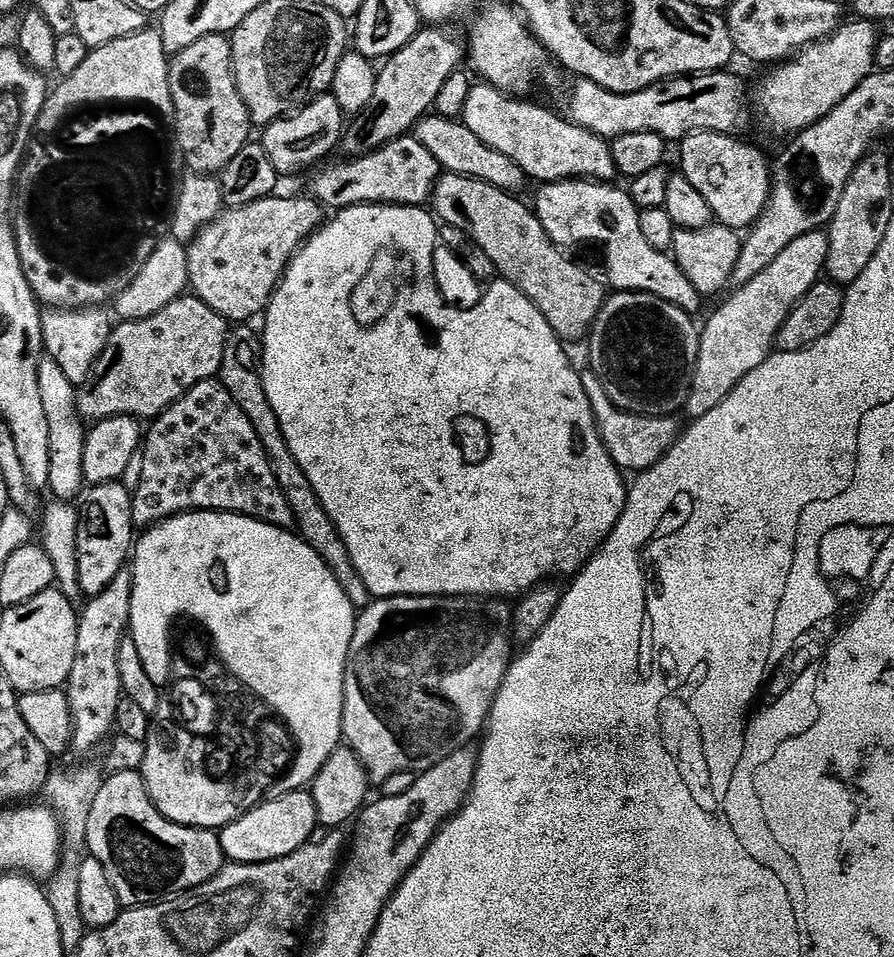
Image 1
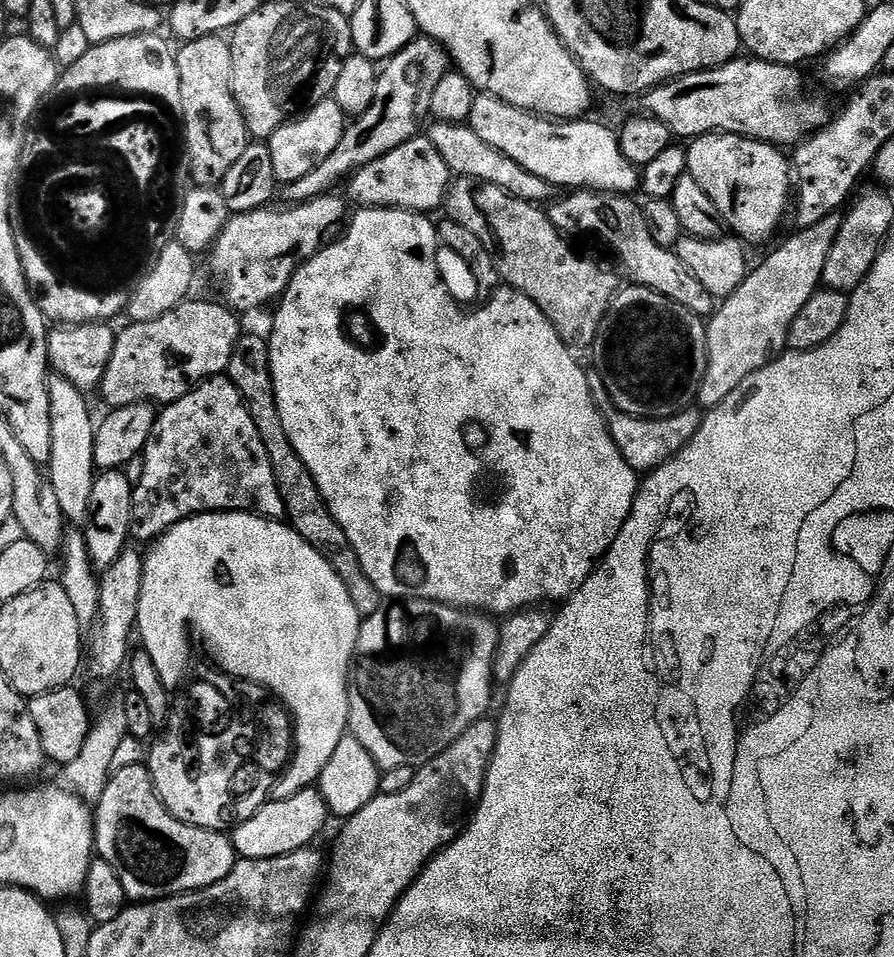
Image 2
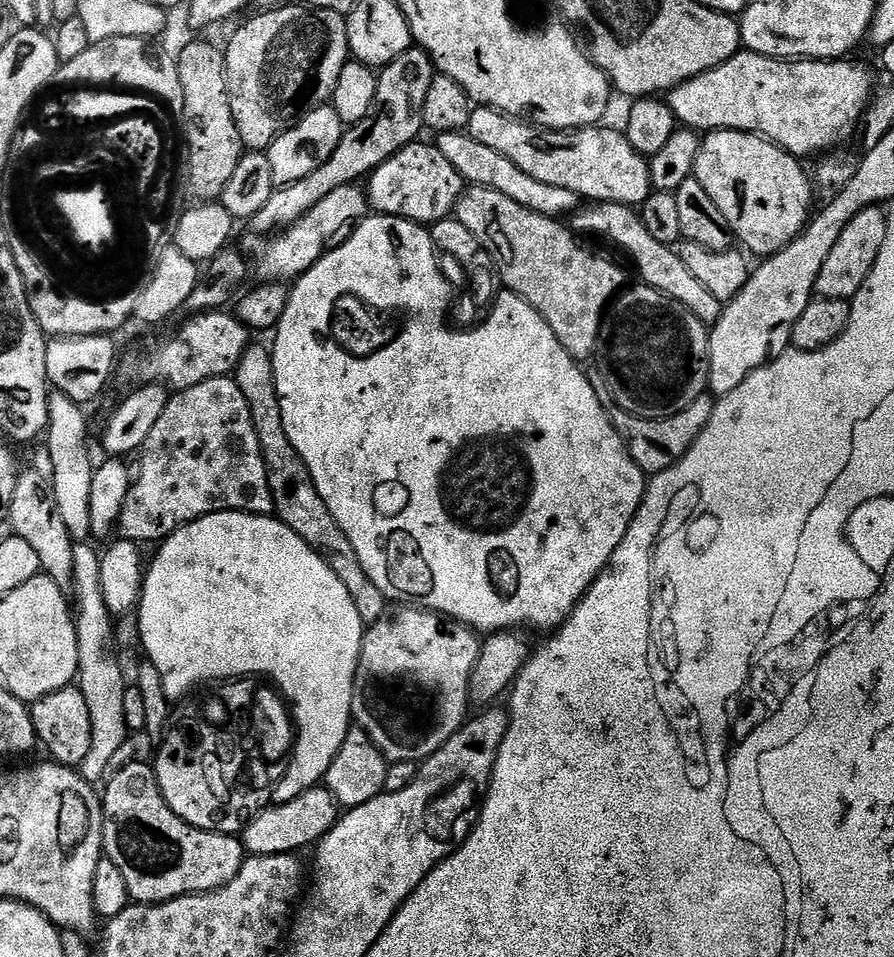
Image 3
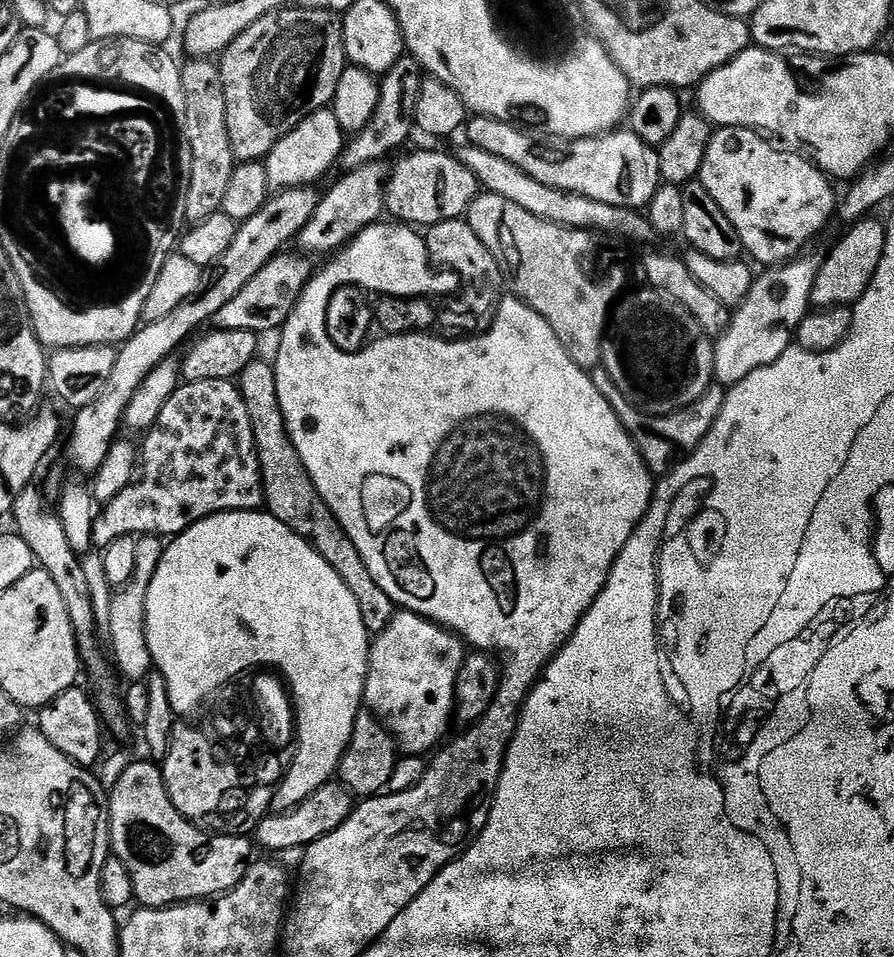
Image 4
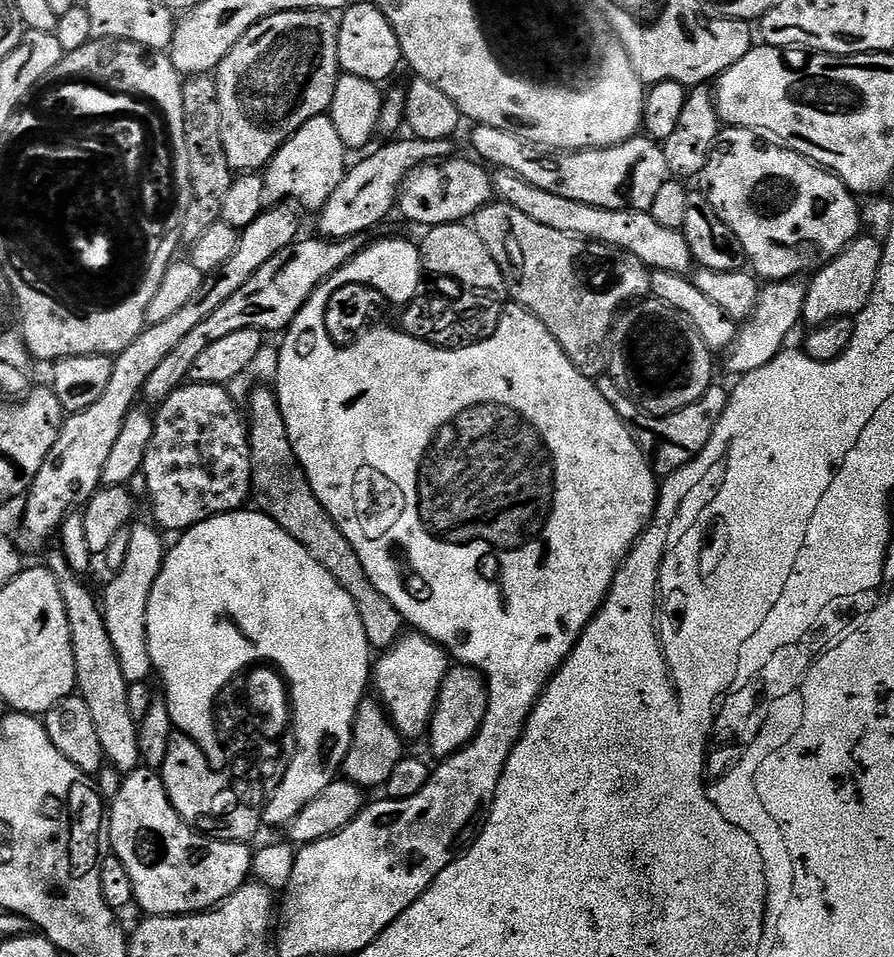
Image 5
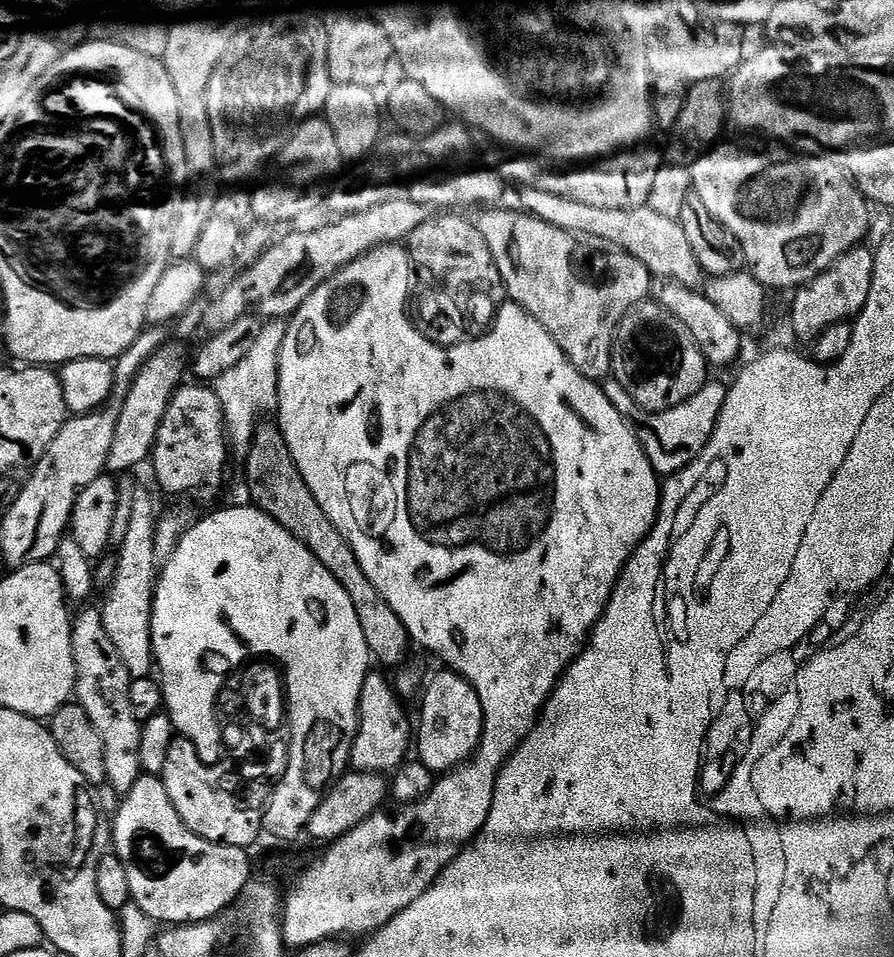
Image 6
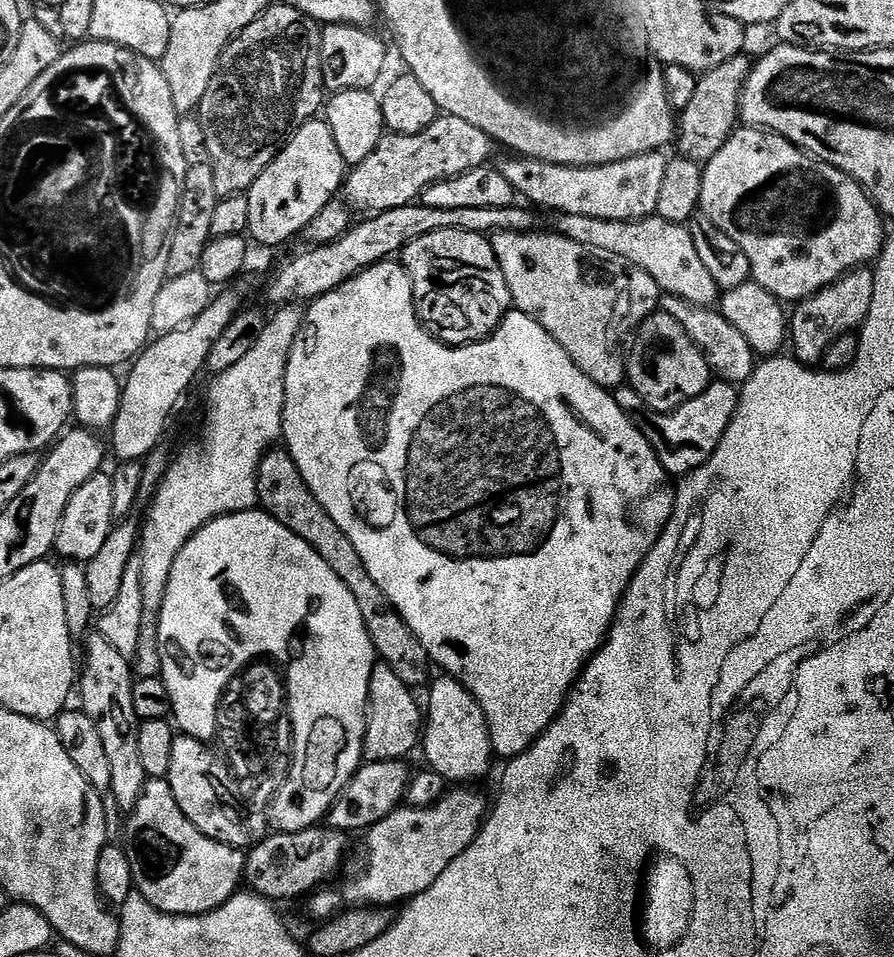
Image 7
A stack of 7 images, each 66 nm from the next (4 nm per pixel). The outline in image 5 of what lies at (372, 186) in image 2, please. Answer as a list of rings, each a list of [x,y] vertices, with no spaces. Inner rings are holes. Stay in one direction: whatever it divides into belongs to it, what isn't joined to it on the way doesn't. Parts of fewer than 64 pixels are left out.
[[[445,158],[418,164],[405,175],[400,186],[398,212],[410,223],[435,226],[468,222],[487,204],[493,203],[494,189],[489,169],[475,159],[456,159]]]

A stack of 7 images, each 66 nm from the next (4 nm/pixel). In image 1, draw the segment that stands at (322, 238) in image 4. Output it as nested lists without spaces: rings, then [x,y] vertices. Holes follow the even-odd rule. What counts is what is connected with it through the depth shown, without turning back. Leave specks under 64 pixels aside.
[[[273,194],[258,202],[250,202],[237,208],[225,207],[220,217],[210,222],[187,245],[188,283],[191,291],[210,310],[214,310],[223,320],[240,326],[268,311],[268,303],[276,293],[276,288],[288,268],[289,262],[304,244],[305,240],[325,223],[326,212],[317,200],[304,196],[280,196]]]

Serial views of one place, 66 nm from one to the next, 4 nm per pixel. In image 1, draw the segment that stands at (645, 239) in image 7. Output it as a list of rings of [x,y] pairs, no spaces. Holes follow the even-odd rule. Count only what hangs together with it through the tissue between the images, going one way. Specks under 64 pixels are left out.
[[[435,114],[423,116],[416,123],[414,135],[418,142],[422,142],[422,146],[426,146],[426,150],[430,150],[430,154],[434,154],[444,172],[478,178],[482,182],[490,182],[490,186],[498,186],[498,190],[513,194],[520,194],[524,188],[526,177],[523,170],[514,166],[506,154],[498,154],[498,150],[486,146],[486,142],[477,138],[459,119]]]

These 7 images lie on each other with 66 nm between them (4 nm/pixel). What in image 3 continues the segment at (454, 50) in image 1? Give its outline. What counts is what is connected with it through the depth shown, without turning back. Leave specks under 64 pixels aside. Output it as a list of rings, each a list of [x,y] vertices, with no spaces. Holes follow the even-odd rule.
[[[418,46],[408,48],[398,54],[394,62],[379,69],[374,106],[370,106],[370,114],[366,114],[362,122],[345,127],[334,154],[330,154],[330,158],[322,162],[314,174],[306,174],[306,178],[298,182],[282,184],[273,190],[266,206],[262,206],[262,210],[258,210],[258,214],[251,218],[250,227],[256,234],[275,234],[289,228],[311,208],[318,206],[322,198],[334,194],[334,190],[342,190],[342,186],[363,181],[378,166],[382,166],[382,162],[398,154],[398,150],[417,143],[419,136],[416,135],[425,131],[422,106],[426,102],[426,93],[430,91],[433,75],[432,59]]]

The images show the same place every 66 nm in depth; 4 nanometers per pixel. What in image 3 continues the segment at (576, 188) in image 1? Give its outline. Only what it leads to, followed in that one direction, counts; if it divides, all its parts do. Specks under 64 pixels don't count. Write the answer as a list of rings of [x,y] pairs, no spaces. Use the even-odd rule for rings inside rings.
[[[599,202],[589,203],[581,207],[571,217],[571,227],[577,233],[597,232],[608,240],[613,240],[626,255],[632,259],[636,272],[641,276],[643,283],[649,288],[658,290],[662,295],[670,297],[674,303],[680,304],[694,318],[698,318],[706,326],[714,325],[724,312],[725,301],[714,298],[694,274],[690,274],[689,268],[682,262],[679,251],[673,250],[669,245],[662,242],[654,242],[650,230],[640,221],[639,211],[627,204],[602,204]],[[588,207],[588,208],[587,208]]]

